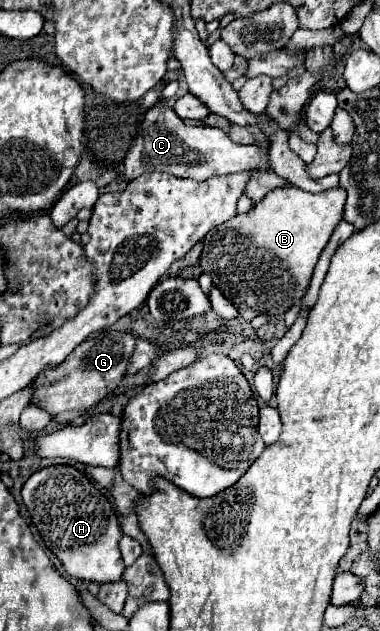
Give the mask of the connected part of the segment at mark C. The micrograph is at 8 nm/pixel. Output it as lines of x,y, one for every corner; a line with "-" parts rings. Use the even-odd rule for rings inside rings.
163,99
145,113
139,125
139,137
135,137
135,143
131,145
123,165
127,179
135,179
145,171
165,171
175,177
193,181
239,173
251,167
257,167
259,171
269,169
267,155
261,153
255,145
237,145
215,127
185,125

